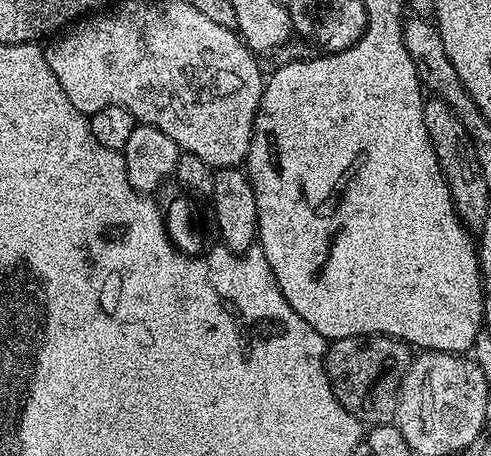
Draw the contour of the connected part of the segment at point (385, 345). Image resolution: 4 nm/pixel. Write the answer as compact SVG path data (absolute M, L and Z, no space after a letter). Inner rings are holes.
M353 336L333 341L326 349L326 373L332 390L363 426L395 423L398 415L398 391L412 363L412 349L394 336Z

